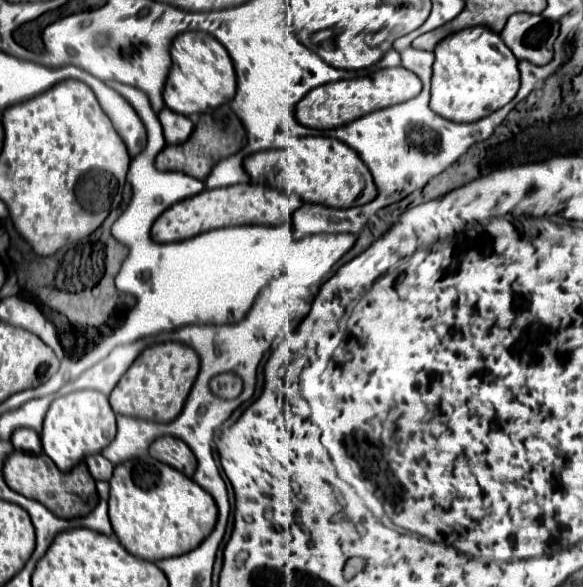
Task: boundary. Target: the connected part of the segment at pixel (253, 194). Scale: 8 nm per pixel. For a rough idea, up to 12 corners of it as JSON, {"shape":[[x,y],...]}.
{"shape":[[264,184],[202,190],[170,206],[152,240],[240,224],[290,224],[296,194]]}

